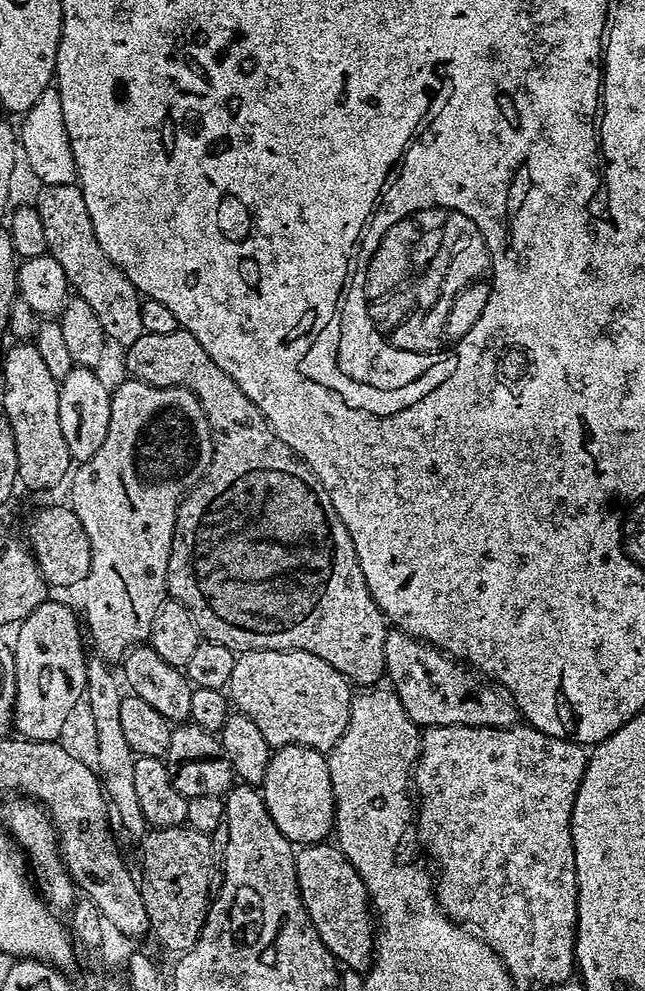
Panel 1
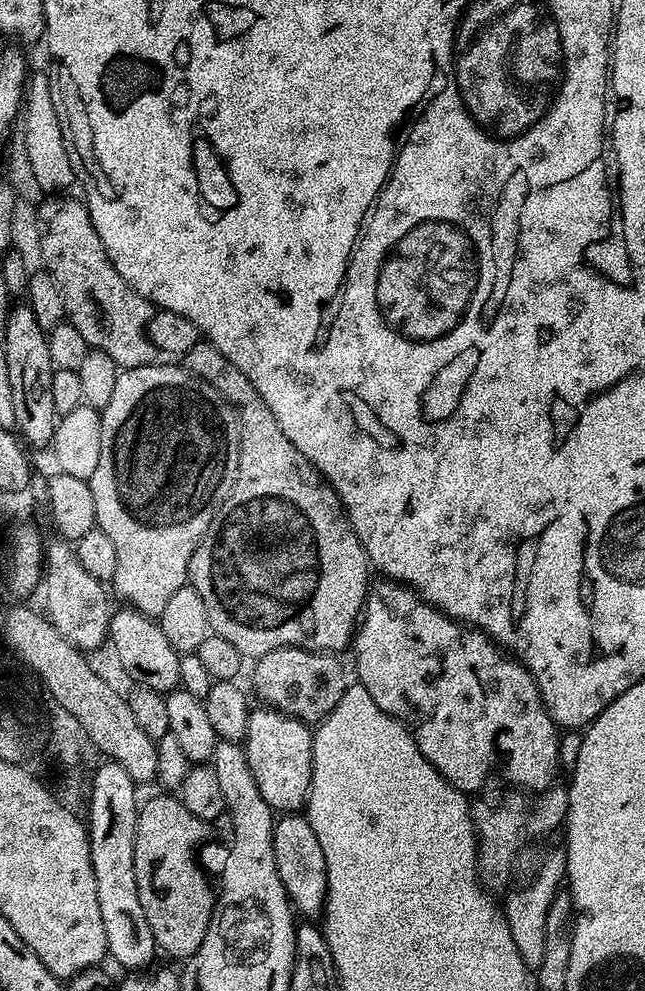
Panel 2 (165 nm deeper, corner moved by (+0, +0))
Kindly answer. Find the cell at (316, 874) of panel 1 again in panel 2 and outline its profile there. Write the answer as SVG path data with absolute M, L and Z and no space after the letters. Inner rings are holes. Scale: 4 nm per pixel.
M281 815L272 825L272 841L278 878L282 878L282 886L288 899L292 901L293 909L301 917L304 915L304 918L319 917L323 913L324 900L328 896L328 867L322 854L322 845L318 842L318 834L314 834L307 815Z

